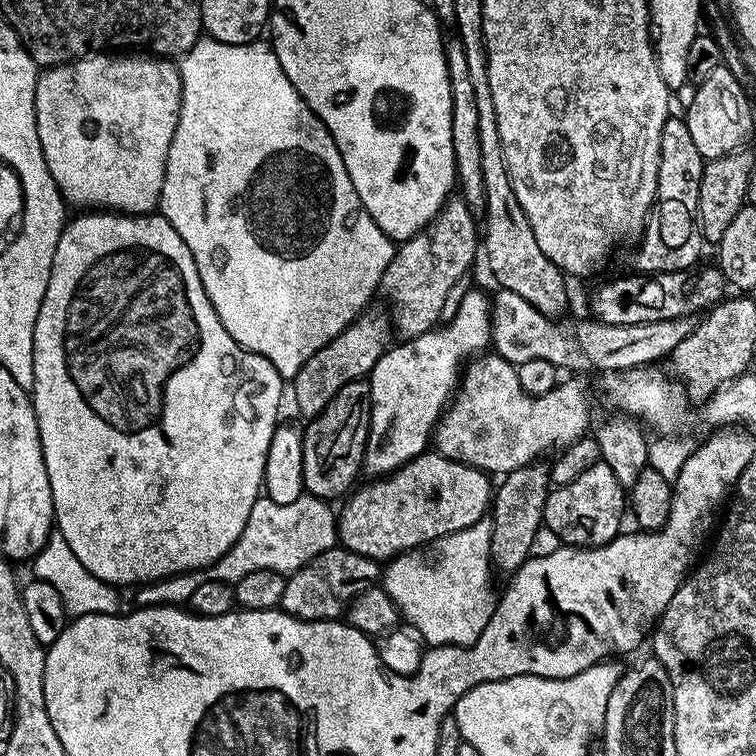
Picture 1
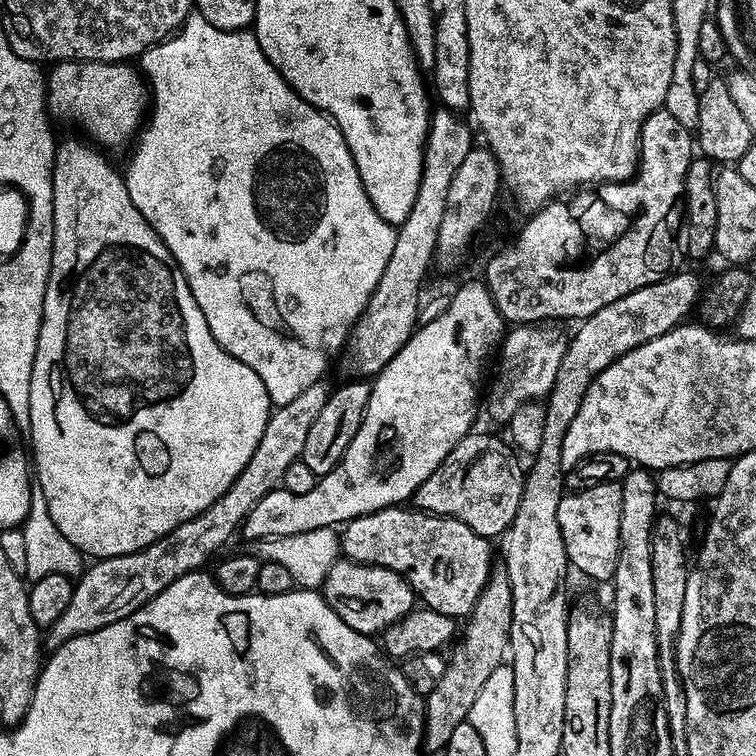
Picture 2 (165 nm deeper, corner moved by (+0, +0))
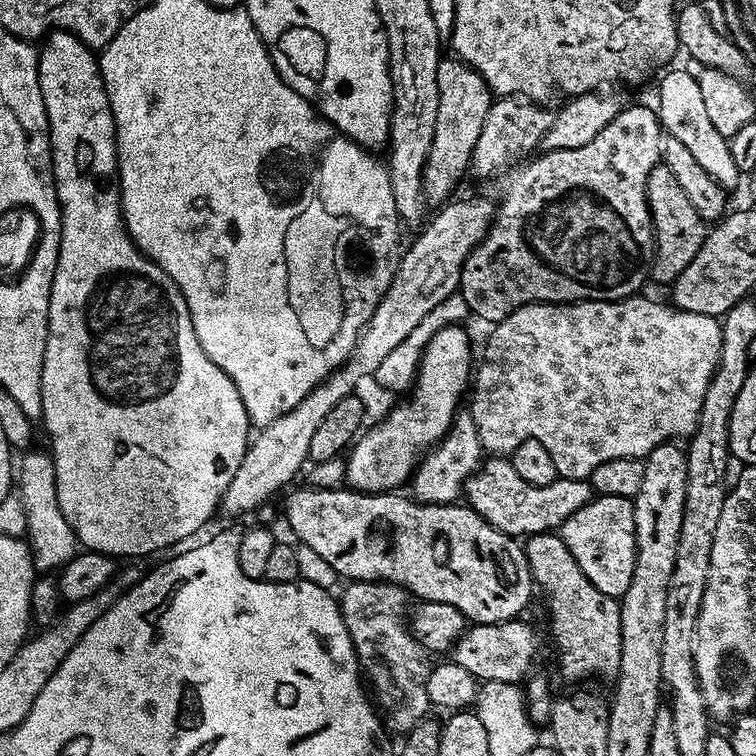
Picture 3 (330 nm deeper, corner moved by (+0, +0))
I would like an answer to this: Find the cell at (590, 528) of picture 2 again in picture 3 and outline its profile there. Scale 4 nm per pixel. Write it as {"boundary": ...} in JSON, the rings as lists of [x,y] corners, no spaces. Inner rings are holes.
{"boundary":[[[596,496],[582,510],[574,510],[570,518],[558,529],[558,535],[564,539],[570,554],[574,554],[574,562],[582,566],[582,574],[602,590],[602,594],[610,594],[617,598],[624,596],[630,586],[630,578],[634,578],[634,562],[636,561],[636,531],[634,530],[634,506],[632,501],[617,496]]]}

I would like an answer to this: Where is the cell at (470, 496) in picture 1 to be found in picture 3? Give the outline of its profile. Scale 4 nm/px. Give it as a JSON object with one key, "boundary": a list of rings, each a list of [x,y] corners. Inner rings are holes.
{"boundary":[[[488,458],[481,463],[464,486],[467,507],[500,532],[513,538],[536,536],[539,532],[556,532],[574,514],[594,498],[591,479],[559,477],[546,486],[526,482],[514,470],[511,459]],[[468,496],[468,500],[467,500]]]}

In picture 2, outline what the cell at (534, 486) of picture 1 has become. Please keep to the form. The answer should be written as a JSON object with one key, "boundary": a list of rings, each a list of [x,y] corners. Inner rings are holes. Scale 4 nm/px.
{"boundary":[[[493,563],[486,586],[482,586],[482,594],[478,594],[478,602],[474,602],[472,611],[463,621],[462,635],[455,641],[451,651],[447,653],[442,678],[438,678],[434,690],[430,690],[426,694],[424,742],[422,745],[425,753],[439,753],[443,750],[446,742],[450,742],[450,733],[467,721],[470,706],[474,706],[478,694],[482,694],[482,686],[486,686],[486,682],[493,679],[495,672],[492,671],[503,660],[505,663],[506,653],[509,651],[508,639],[510,638],[512,606],[513,598],[508,569],[504,567],[503,563]]]}

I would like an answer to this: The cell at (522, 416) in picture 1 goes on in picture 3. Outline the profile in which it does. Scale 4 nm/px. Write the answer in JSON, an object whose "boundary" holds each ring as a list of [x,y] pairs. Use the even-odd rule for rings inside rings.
{"boundary":[[[644,295],[626,296],[623,300],[577,300],[574,304],[527,304],[499,321],[475,371],[472,405],[468,408],[479,431],[481,447],[494,456],[508,456],[516,449],[512,440],[520,432],[512,432],[512,372],[520,372],[520,368],[540,388],[540,400],[536,400],[540,408],[532,412],[532,420],[540,424],[540,432],[524,432],[520,444],[530,440],[540,442],[540,436],[544,436],[544,396],[552,388],[552,360],[562,368],[566,380],[570,380],[570,390],[564,390],[564,396],[560,396],[562,410],[568,414],[566,438],[564,426],[560,426],[558,434],[552,436],[550,449],[557,477],[587,480],[602,462],[614,458],[638,460],[658,446],[691,437],[698,426],[706,386],[710,386],[710,378],[720,361],[721,321],[715,316],[683,312],[668,302],[659,304]],[[520,356],[524,356],[524,364],[516,364]]]}

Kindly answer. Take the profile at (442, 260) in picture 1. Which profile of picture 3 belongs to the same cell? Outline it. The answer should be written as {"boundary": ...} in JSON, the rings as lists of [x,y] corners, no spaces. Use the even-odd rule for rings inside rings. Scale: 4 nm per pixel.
{"boundary":[[[523,98],[493,99],[490,114],[486,114],[486,126],[482,126],[482,134],[478,134],[478,142],[474,146],[471,175],[476,175],[480,180],[488,180],[499,172],[504,174],[515,169],[521,161],[531,157],[540,148],[543,135],[550,130],[553,120],[553,113],[544,108],[547,107]]]}

